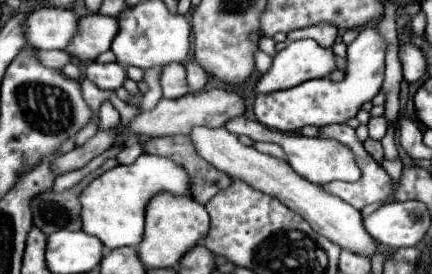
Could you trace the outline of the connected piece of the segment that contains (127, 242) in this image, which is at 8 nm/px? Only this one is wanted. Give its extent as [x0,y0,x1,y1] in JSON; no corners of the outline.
[79,154,189,248]

